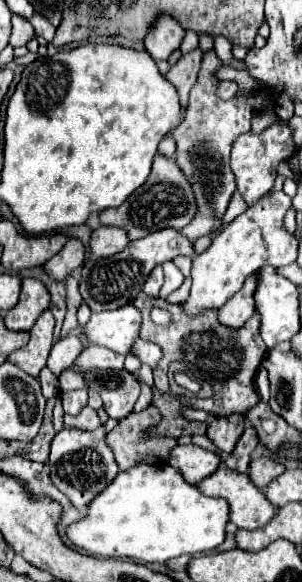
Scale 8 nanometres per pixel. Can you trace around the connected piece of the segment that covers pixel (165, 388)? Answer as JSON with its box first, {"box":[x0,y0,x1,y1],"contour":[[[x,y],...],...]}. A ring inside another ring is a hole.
{"box":[135,292,267,418],"contour":[[[139,292],[139,296],[135,298],[135,308],[141,310],[143,314],[143,322],[141,322],[141,332],[139,338],[143,340],[151,340],[155,344],[161,346],[163,350],[163,358],[161,362],[153,368],[153,378],[155,378],[155,386],[161,392],[169,392],[169,382],[167,382],[167,366],[173,360],[181,360],[189,364],[189,370],[207,380],[215,394],[209,400],[185,400],[191,408],[195,410],[205,410],[215,418],[225,418],[231,414],[241,414],[245,416],[255,402],[259,402],[259,394],[255,390],[255,372],[263,362],[263,354],[267,352],[265,342],[259,338],[259,314],[255,314],[241,330],[225,330],[225,326],[219,326],[217,322],[217,312],[209,310],[207,314],[201,314],[199,318],[187,318],[183,314],[183,308],[179,304],[169,304],[165,300],[155,302],[153,298],[147,298],[147,294]],[[153,306],[165,308],[171,314],[171,324],[169,326],[157,326],[149,312]]]}

